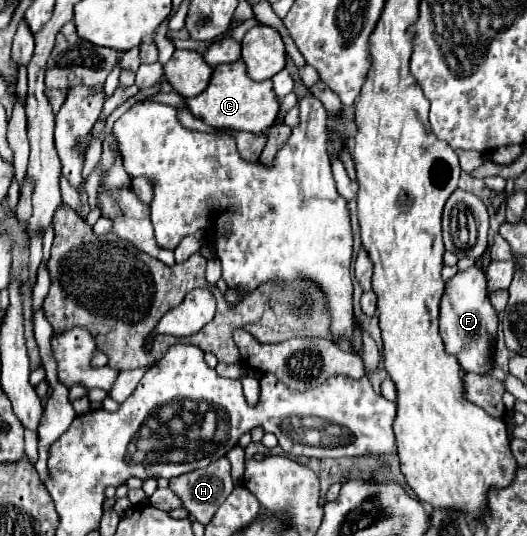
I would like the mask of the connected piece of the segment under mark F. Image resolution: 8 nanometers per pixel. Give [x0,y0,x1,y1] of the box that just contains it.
[440,267,498,373]

